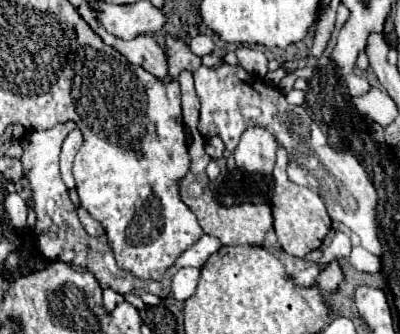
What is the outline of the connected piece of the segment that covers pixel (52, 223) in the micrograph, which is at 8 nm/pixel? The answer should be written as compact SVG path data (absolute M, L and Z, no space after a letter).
M73 122L67 124L57 124L49 130L41 130L41 132L29 132L27 138L23 138L23 168L25 168L25 178L31 182L33 188L33 202L35 202L35 212L37 212L37 226L35 226L35 236L39 242L39 252L47 258L47 260L67 260L67 262L75 262L81 266L87 266L95 278L99 280L101 286L109 286L119 294L127 294L131 292L131 288L143 288L151 294L157 294L159 298L167 296L167 284L171 282L171 276L183 268L183 266L197 266L201 268L205 264L205 260L217 252L221 248L221 240L217 240L217 236L209 236L203 234L189 250L185 250L181 254L181 258L175 262L175 266L167 272L167 278L163 280L141 280L129 272L125 272L123 268L117 266L117 260L113 256L113 248L109 248L109 240L107 236L89 236L85 232L85 228L81 226L75 206L69 200L69 192L65 188L65 182L61 180L61 172L59 172L59 152L61 152L61 144L65 140L65 136L75 128Z

